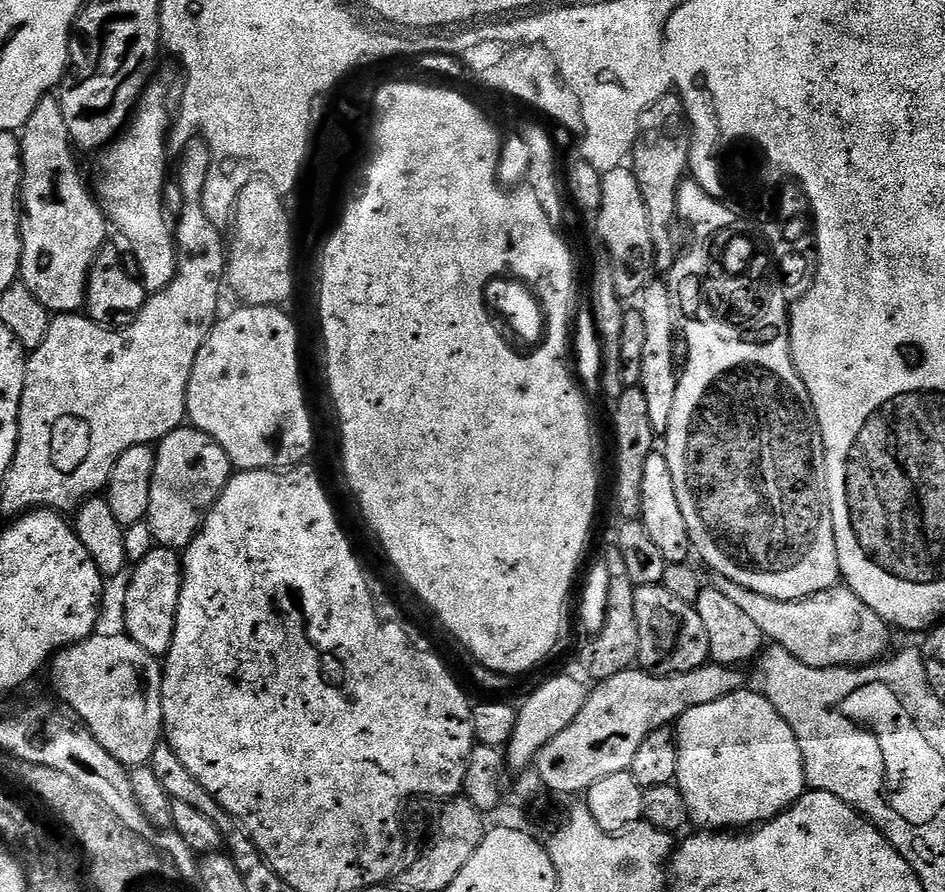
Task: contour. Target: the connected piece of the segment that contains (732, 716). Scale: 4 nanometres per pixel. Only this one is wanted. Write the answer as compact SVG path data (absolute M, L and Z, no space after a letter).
M741 690L730 694L726 698L718 698L718 702L706 702L706 706L694 706L694 710L686 710L674 725L676 734L676 749L678 750L678 770L674 781L679 788L682 798L686 798L686 806L691 823L700 830L748 830L753 826L759 826L767 820L772 820L780 812L787 810L806 791L806 781L804 778L804 763L802 762L802 750L798 750L798 738L794 738L794 730L774 710L774 706L759 691L748 692Z

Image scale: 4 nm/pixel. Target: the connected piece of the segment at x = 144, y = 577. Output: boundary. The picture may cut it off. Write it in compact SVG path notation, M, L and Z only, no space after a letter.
M154 546L150 554L146 554L146 558L135 561L131 572L128 589L124 592L123 631L150 655L157 658L167 657L174 642L178 598L184 581L184 561L181 553L174 548Z

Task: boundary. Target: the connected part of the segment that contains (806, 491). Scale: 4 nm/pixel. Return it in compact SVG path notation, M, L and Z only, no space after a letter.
M776 299L770 318L772 329L766 338L758 342L740 340L733 332L722 327L722 322L715 315L704 312L700 304L688 304L684 308L684 316L688 321L682 324L682 340L688 343L688 361L683 361L682 371L676 382L674 394L674 410L670 414L670 426L663 437L662 451L670 462L670 474L674 474L674 491L678 493L678 506L682 506L682 518L686 518L686 530L690 530L690 538L695 555L701 556L714 571L717 577L738 582L738 586L746 586L758 594L766 594L779 600L801 600L807 596L818 594L827 588L837 587L841 579L838 550L834 542L834 522L830 514L830 494L826 482L826 454L822 442L822 430L818 426L816 411L812 405L810 394L798 374L792 361L792 342L790 339L790 300Z

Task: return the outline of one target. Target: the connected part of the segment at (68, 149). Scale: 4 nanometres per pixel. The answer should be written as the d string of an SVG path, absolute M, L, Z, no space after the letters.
M49 94L34 106L34 114L22 129L20 150L24 162L24 177L20 179L20 255L19 279L48 308L52 314L76 314L84 308L88 290L88 275L94 258L104 249L109 239L110 224L106 219L99 199L93 189L84 181L80 172L72 169L73 145L70 143L66 118L62 118L59 95Z

